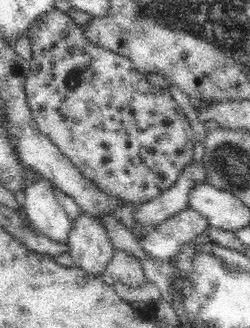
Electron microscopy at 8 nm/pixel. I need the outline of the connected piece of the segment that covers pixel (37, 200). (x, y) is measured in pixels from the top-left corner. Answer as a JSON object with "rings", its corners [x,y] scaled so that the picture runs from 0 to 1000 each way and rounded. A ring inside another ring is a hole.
{"rings":[[[160,540],[96,579],[104,671],[216,738],[264,741],[284,707],[284,671],[224,604],[200,549]]]}

